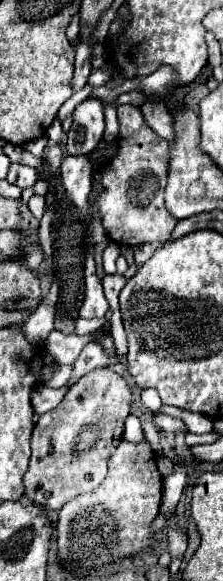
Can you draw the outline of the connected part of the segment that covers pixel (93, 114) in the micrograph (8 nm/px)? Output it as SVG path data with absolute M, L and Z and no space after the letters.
M87 99L77 105L69 129L67 149L71 155L89 155L97 149L105 131L103 105L99 99Z

